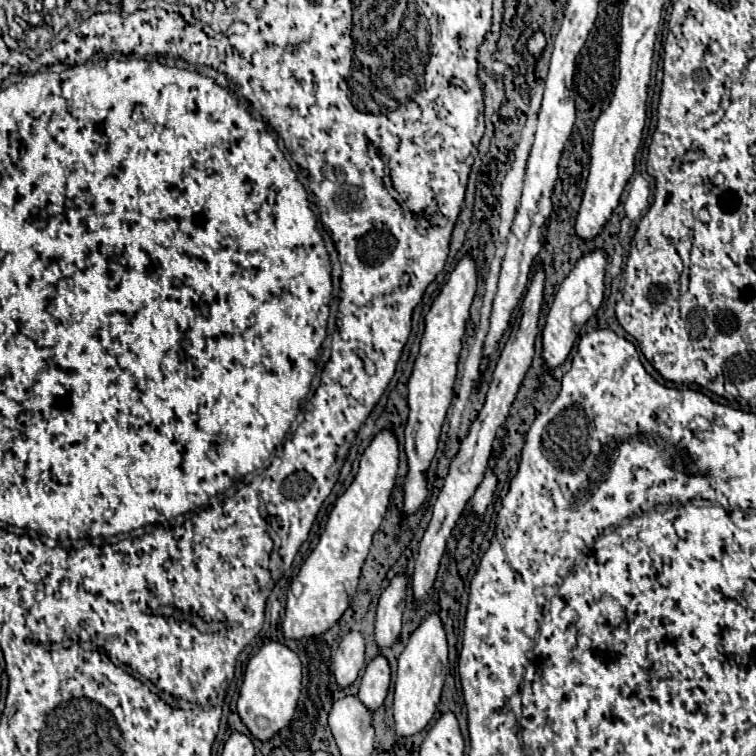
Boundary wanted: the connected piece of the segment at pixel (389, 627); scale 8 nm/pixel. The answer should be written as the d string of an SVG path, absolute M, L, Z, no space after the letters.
M395 576L391 586L381 594L375 618L375 642L379 648L395 644L401 632L401 614L405 608L405 578Z

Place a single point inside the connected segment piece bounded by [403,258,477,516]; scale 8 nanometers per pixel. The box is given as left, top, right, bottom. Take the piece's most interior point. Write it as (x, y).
(430, 387)

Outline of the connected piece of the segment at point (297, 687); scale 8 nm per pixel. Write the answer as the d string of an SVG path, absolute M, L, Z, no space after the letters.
M281 642L265 644L247 664L243 686L237 700L237 714L259 742L269 742L277 736L293 718L295 706L301 692L301 662L295 652L291 652Z

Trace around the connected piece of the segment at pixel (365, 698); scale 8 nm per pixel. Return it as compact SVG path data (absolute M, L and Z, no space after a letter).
M377 656L367 664L367 670L361 678L361 688L359 688L359 700L371 710L379 710L387 698L389 690L389 664L383 656Z

